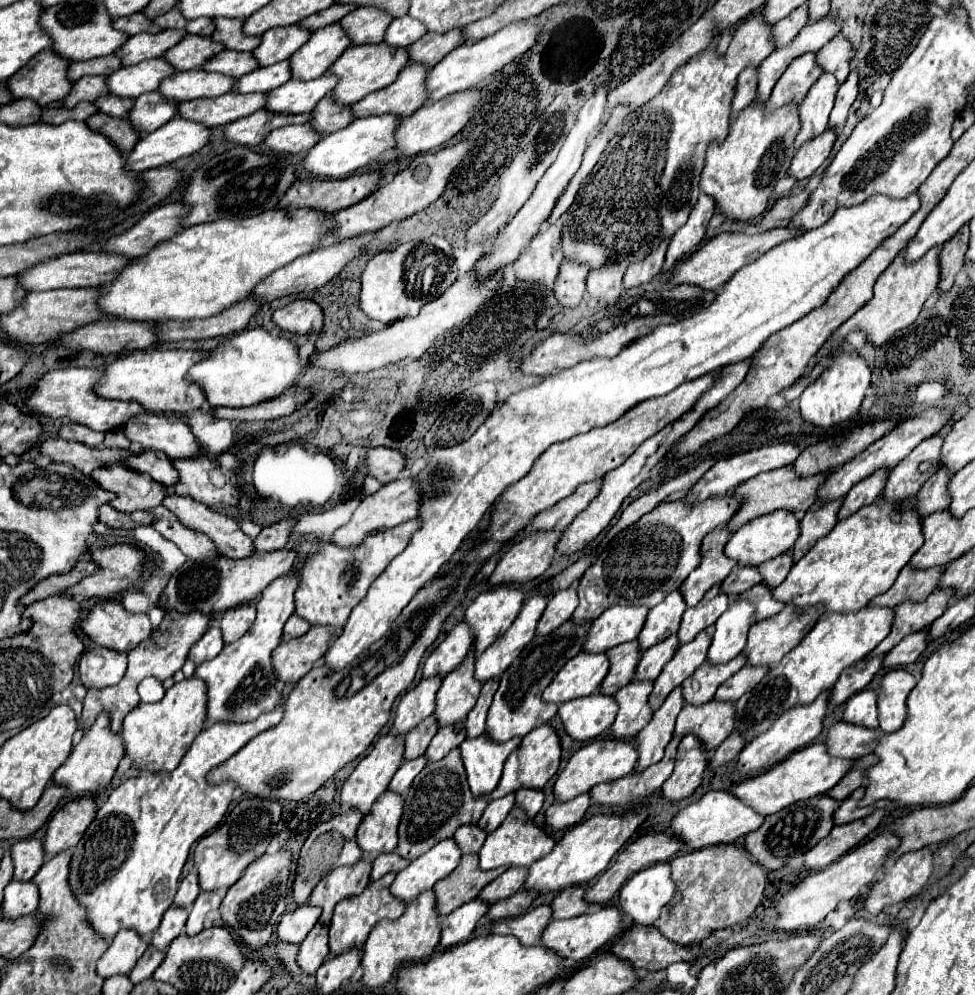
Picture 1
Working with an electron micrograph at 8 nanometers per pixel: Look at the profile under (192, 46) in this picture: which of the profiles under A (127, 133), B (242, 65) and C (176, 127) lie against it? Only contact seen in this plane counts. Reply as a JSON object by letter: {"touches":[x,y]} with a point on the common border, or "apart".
{"A":"apart","B":{"touches":[213,56]},"C":"apart"}

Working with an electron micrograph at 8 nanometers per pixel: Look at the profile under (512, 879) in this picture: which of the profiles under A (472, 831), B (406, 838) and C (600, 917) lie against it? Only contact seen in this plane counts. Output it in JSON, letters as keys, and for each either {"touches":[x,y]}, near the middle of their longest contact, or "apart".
{"A":"apart","B":"apart","C":"apart"}

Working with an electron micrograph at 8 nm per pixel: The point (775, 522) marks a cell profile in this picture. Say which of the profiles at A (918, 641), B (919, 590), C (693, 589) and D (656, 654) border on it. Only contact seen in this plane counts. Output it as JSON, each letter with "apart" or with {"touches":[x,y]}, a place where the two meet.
{"A":"apart","B":"apart","C":{"touches":[725,553]},"D":"apart"}

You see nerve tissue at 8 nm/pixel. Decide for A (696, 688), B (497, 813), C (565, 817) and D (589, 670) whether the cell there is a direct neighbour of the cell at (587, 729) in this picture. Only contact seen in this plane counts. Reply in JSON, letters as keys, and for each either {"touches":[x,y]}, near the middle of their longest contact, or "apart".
{"A":"apart","B":"apart","C":"apart","D":{"touches":[578,696]}}

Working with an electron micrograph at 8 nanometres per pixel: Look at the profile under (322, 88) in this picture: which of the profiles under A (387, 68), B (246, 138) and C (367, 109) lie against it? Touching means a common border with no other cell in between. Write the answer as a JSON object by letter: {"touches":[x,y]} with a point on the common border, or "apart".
{"A":{"touches":[337,80]},"B":{"touches":[286,113]},"C":"apart"}

